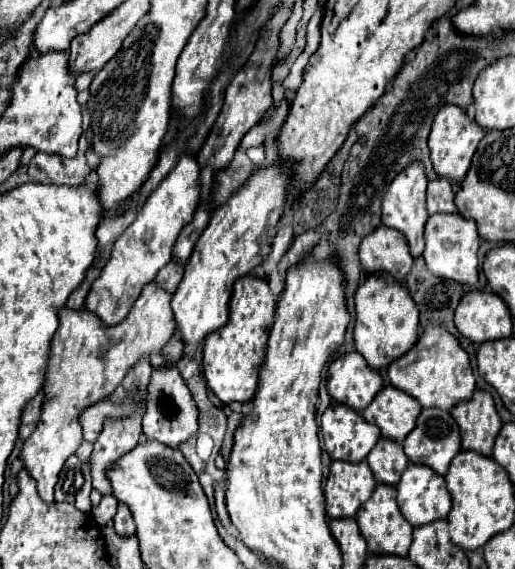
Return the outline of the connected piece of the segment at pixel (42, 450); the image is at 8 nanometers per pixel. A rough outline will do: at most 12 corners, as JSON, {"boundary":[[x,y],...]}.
{"boundary":[[154,280],[126,320],[58,310],[38,428],[18,456],[54,502],[80,412],[174,334]]}

